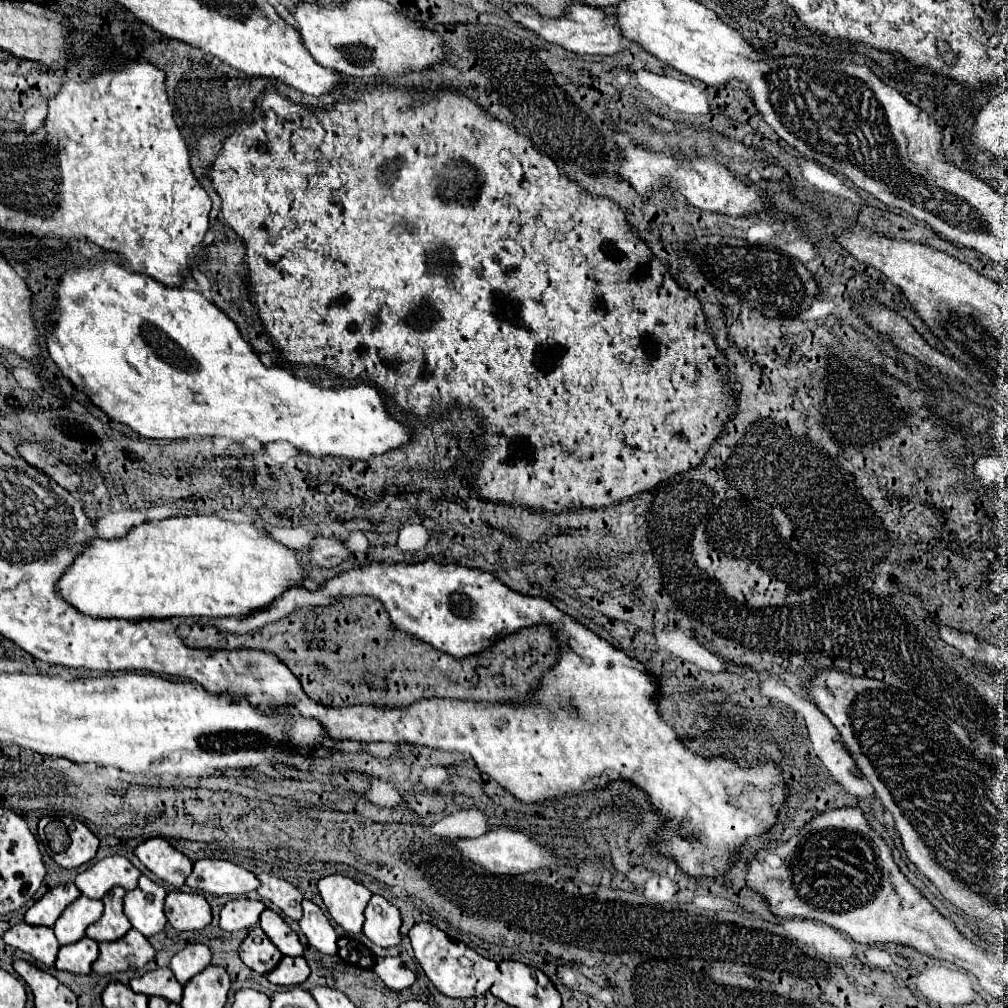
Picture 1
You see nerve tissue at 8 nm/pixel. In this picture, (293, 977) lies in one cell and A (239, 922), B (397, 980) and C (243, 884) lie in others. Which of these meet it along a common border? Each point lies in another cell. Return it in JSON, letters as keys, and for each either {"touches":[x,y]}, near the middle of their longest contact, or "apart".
{"A":"apart","B":"apart","C":"apart"}

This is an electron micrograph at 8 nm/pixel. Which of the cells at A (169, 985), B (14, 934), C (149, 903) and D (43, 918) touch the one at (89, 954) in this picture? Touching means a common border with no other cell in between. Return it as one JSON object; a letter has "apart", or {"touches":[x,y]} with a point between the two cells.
{"A":"apart","B":{"touches":[56,955]},"C":"apart","D":"apart"}

